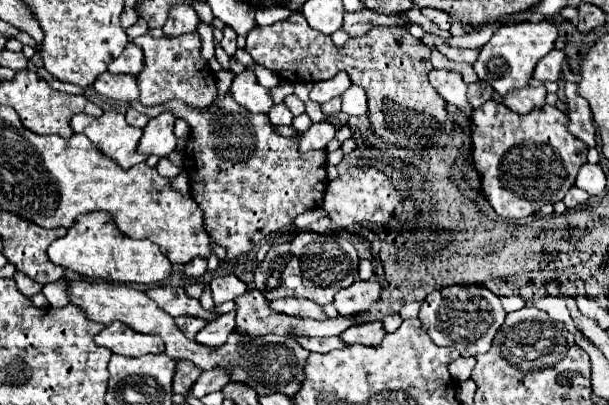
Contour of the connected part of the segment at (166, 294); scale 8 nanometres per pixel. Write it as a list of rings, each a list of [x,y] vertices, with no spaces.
[[[169,285],[153,287],[153,289],[147,291],[147,295],[149,295],[163,311],[167,311],[171,317],[195,315],[195,317],[203,317],[205,321],[211,321],[211,319],[217,317],[217,315],[205,311],[205,309],[201,307],[201,303],[199,303],[197,299],[189,297],[189,295],[185,293],[185,289],[179,287],[179,285],[173,285],[173,287],[169,287]]]

